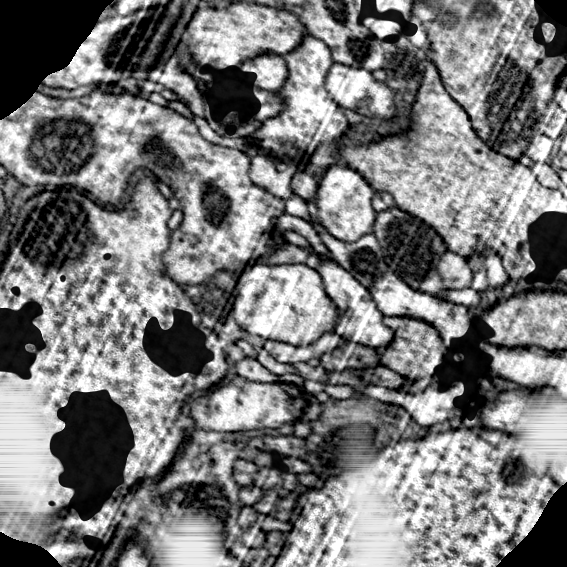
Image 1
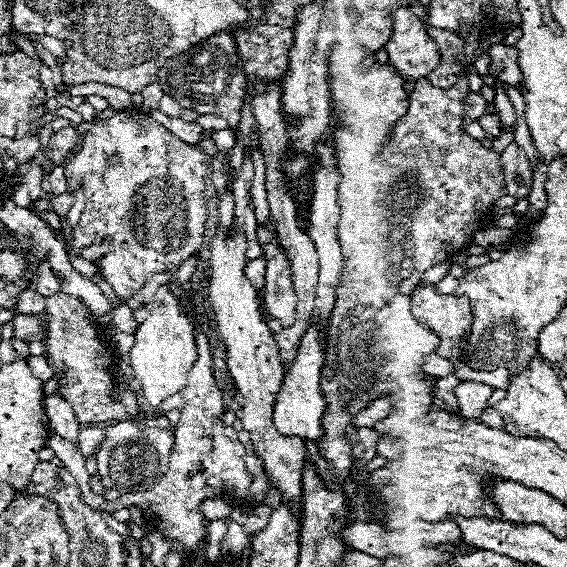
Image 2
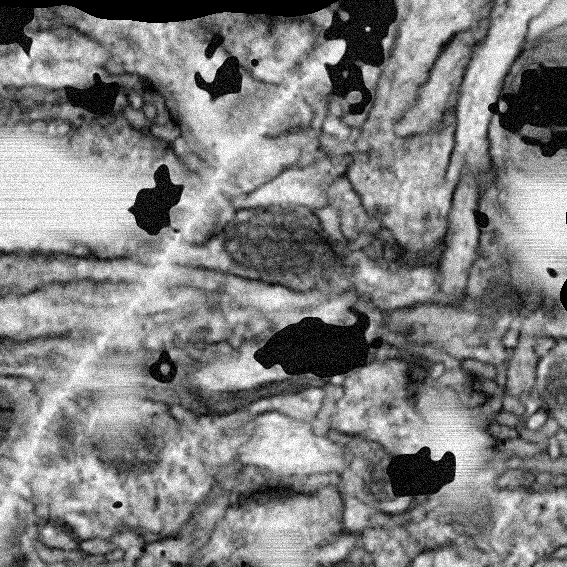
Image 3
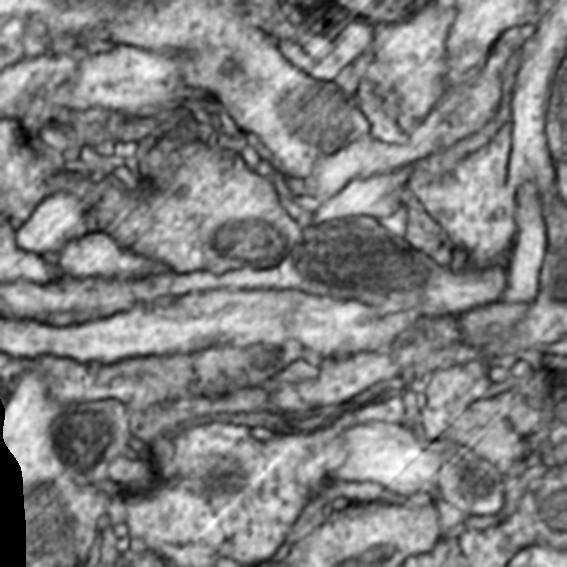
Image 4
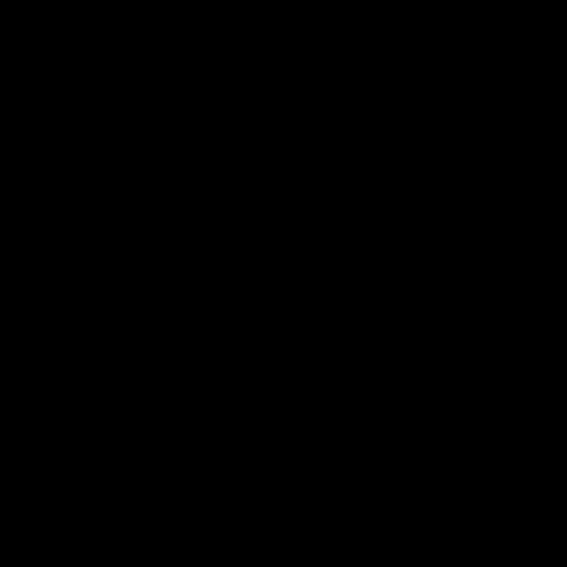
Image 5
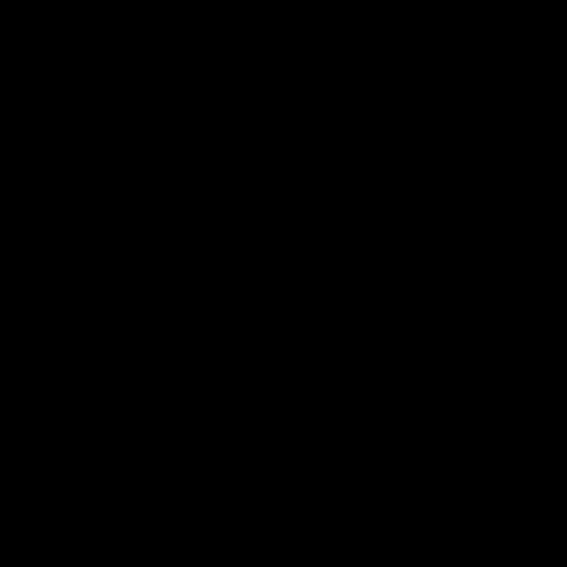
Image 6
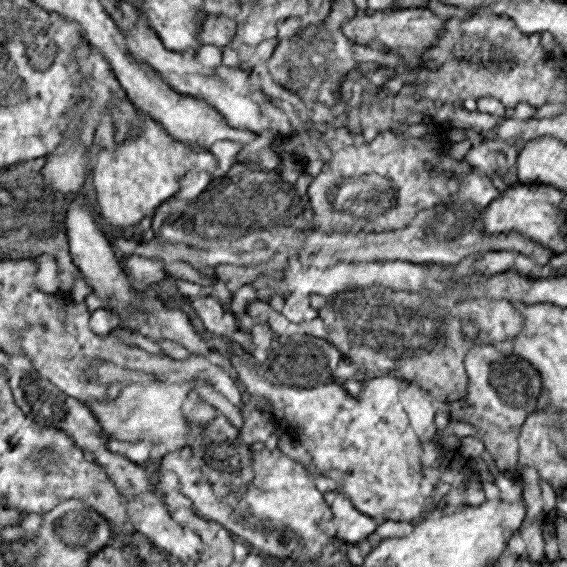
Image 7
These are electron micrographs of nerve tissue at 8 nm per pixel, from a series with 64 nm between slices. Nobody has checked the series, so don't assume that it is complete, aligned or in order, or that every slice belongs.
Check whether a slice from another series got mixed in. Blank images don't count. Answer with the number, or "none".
1

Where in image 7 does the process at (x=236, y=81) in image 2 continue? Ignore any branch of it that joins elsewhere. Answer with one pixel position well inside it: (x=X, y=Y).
(x=501, y=391)

